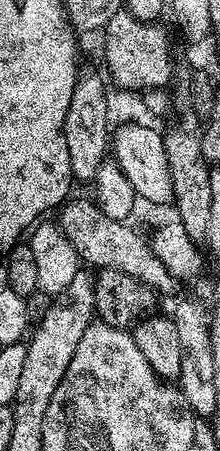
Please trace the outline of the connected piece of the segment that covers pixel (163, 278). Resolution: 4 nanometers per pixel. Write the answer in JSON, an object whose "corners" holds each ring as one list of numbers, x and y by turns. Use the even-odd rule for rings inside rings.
{"corners":[[68,200,58,210,57,216,59,217,57,217,57,221,64,235,72,241,73,247,78,251,80,262,86,263,99,271,104,269,123,271,160,294,174,291,175,286,177,286,176,279,167,270,165,263,155,254,152,242,148,238,147,242,131,226,133,224,127,221,109,219,109,216,105,215,104,211,101,211,101,207,94,200,75,200]]}

